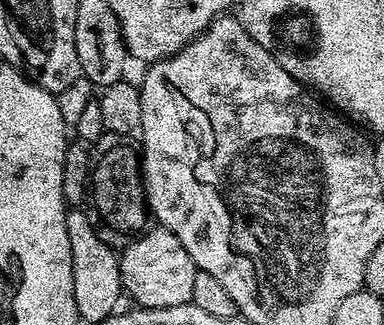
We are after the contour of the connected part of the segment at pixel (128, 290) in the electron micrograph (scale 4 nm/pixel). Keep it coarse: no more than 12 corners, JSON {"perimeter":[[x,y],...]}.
{"perimeter":[[153,226],[120,253],[121,286],[142,308],[191,301],[197,263]]}

